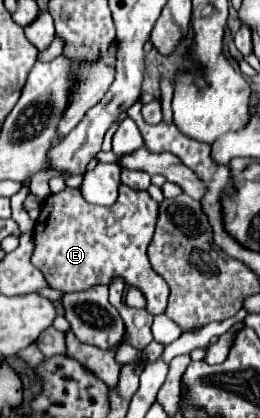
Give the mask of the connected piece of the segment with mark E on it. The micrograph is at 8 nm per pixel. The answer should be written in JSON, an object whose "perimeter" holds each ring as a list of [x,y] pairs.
{"perimeter":[[[126,185],[120,187],[120,197],[112,207],[98,207],[82,199],[80,189],[64,189],[56,195],[48,195],[42,203],[42,213],[34,227],[34,255],[32,263],[38,267],[52,289],[66,293],[86,291],[94,285],[110,285],[112,279],[122,279],[126,287],[136,287],[146,297],[146,311],[150,315],[162,315],[168,305],[168,285],[154,273],[146,249],[154,235],[154,225],[158,217],[158,203],[148,195],[148,191],[134,191]]]}

